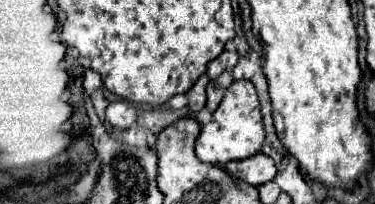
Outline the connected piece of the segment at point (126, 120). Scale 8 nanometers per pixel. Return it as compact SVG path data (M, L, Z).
M113 101L107 107L107 121L113 127L129 129L137 121L137 109L129 101Z

